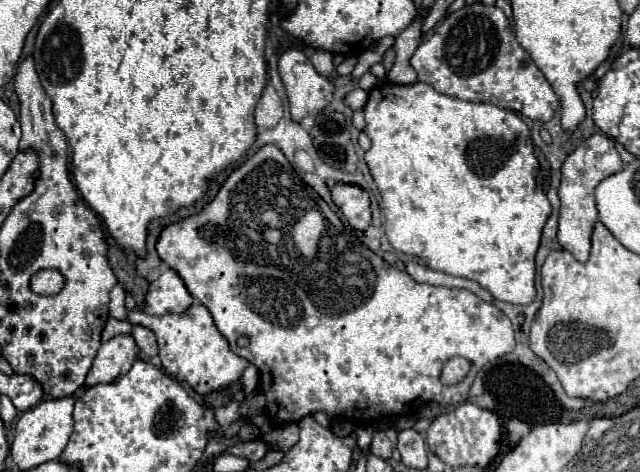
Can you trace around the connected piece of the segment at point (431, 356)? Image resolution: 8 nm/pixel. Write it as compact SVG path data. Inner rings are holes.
M264 145L224 181L212 203L198 215L168 225L160 233L156 249L160 259L182 277L192 297L212 313L218 331L230 347L238 347L236 339L248 333L248 349L232 351L258 367L260 391L266 395L266 413L276 423L300 421L318 411L324 411L330 419L342 415L356 423L372 423L380 415L410 415L430 401L458 405L468 399L478 369L514 349L512 323L496 305L482 301L468 289L416 283L406 271L396 271L396 267L388 265L346 231L334 211L332 239L324 233L318 255L312 261L304 261L288 229L268 227L254 219L254 211L270 211L270 201L286 201L288 209L300 209L300 213L318 207L330 221L330 207L302 181L284 153L274 145ZM288 301L300 303L306 309L290 317L284 309ZM456 355L470 359L474 367L462 383L446 387L440 383L440 371Z

